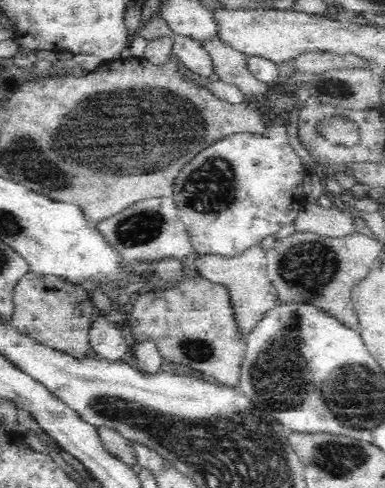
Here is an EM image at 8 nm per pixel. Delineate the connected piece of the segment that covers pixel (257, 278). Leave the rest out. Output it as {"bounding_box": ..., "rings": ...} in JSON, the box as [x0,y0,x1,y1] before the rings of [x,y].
{"bounding_box":[196,245,278,337],"rings":[[[259,245],[246,249],[234,257],[220,255],[199,255],[196,258],[196,267],[200,269],[199,275],[214,283],[221,283],[231,299],[231,309],[237,325],[237,333],[246,337],[254,326],[264,317],[265,313],[276,307],[278,292],[266,273],[265,250]]]}

